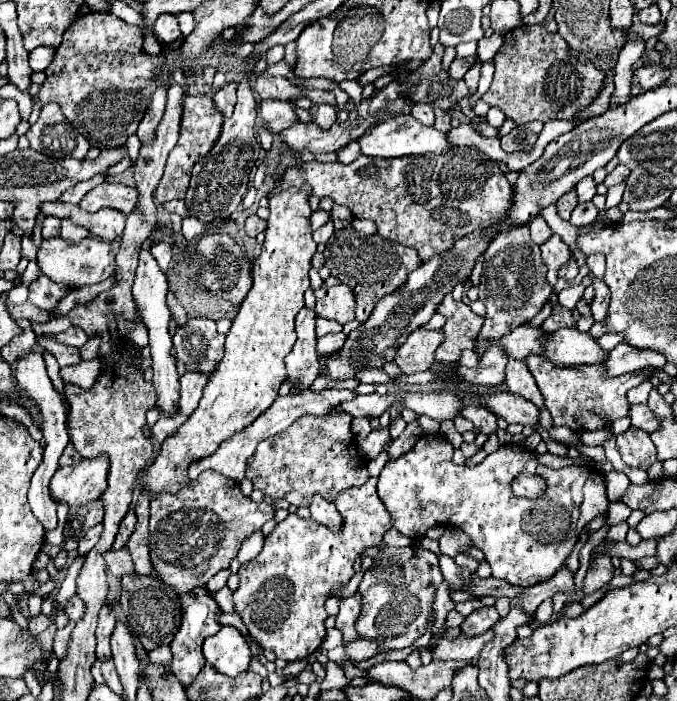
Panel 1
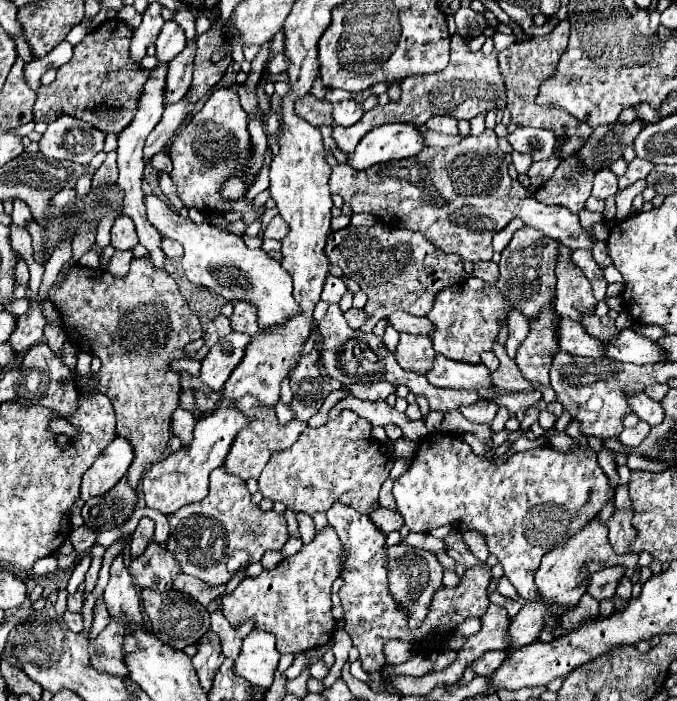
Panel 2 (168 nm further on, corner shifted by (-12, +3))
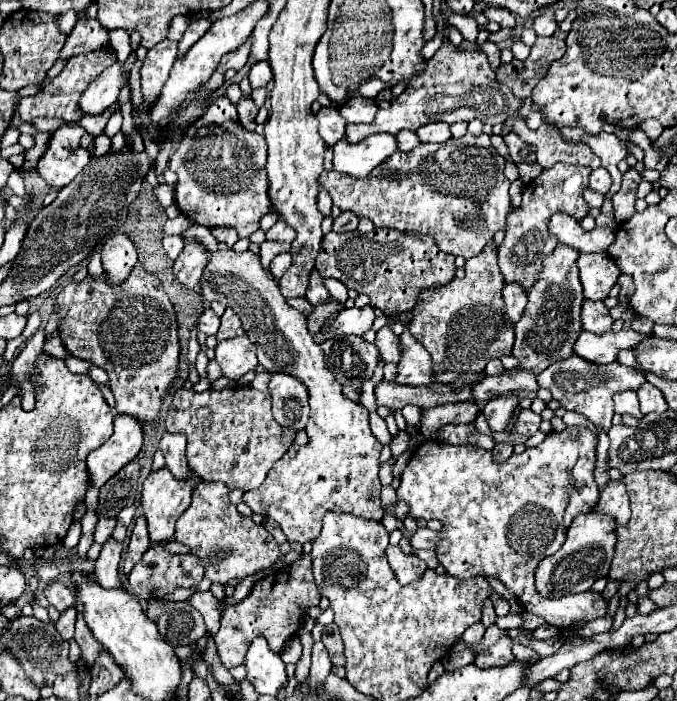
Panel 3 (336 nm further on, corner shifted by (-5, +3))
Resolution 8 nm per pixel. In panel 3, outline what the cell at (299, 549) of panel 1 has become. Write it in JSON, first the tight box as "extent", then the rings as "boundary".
{"extent":[213,554,319,670],"boundary":[[[301,554],[301,560],[297,560],[289,570],[277,570],[257,582],[251,590],[251,594],[241,600],[237,606],[227,606],[221,618],[221,628],[213,636],[219,652],[221,664],[229,670],[235,666],[245,664],[245,654],[253,638],[263,636],[275,652],[281,652],[281,648],[289,642],[291,636],[297,634],[301,628],[301,622],[305,618],[305,610],[319,604],[319,590],[315,586],[313,574],[311,574],[311,556]]]}

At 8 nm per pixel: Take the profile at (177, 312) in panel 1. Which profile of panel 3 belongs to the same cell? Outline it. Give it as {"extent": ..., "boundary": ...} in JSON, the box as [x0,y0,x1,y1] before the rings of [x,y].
{"extent":[55,264,179,422],"boundary":[[[137,264],[131,272],[131,278],[127,278],[127,282],[123,282],[121,286],[107,286],[103,276],[97,280],[85,278],[83,282],[71,282],[57,294],[55,306],[69,308],[67,318],[59,326],[61,340],[69,354],[73,354],[75,358],[89,360],[95,366],[101,366],[103,370],[109,370],[111,390],[117,402],[115,410],[119,414],[129,414],[147,422],[155,422],[163,404],[163,396],[169,392],[179,364],[177,318],[167,294],[163,292],[159,278],[145,272],[143,266]]]}

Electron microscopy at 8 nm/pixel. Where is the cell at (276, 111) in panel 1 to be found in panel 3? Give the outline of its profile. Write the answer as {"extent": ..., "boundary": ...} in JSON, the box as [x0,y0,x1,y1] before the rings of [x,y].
{"extent":[315,106,347,146],"boundary":[[[333,106],[331,108],[321,108],[315,116],[319,120],[319,134],[329,146],[333,146],[335,142],[345,138],[347,124],[345,124],[345,118],[341,118],[337,108],[333,108]]]}

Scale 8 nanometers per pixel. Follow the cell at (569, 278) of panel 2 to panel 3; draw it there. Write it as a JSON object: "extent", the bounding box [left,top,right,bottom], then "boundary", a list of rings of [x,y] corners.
{"extent":[581,300,613,334],"boundary":[[[585,300],[581,318],[583,318],[585,330],[589,330],[589,332],[593,332],[593,334],[605,334],[605,332],[611,332],[613,318],[609,316],[609,310],[605,308],[603,302]]]}

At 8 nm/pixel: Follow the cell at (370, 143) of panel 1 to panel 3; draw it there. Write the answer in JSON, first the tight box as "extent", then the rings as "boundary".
{"extent":[333,134,397,178],"boundary":[[[373,134],[357,144],[341,140],[333,146],[333,170],[353,178],[365,178],[395,150],[397,142],[391,134]]]}

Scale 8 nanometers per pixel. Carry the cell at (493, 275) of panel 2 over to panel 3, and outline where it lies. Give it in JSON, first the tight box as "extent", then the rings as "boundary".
{"extent":[409,242,515,384],"boundary":[[[489,242],[483,251],[467,260],[463,280],[455,278],[449,286],[423,290],[417,298],[409,330],[431,354],[437,384],[455,382],[461,374],[481,374],[489,360],[511,356],[515,332],[501,296],[505,278],[497,266],[495,242]]]}

